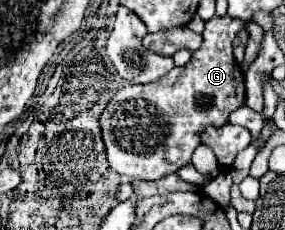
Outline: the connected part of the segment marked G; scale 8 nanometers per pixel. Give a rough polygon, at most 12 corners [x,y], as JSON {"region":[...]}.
{"region":[[213,17],[183,67],[125,85],[99,115],[109,167],[159,179],[245,105]]}

